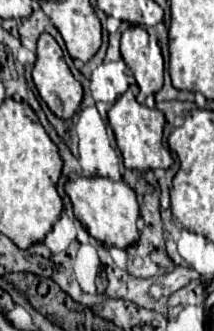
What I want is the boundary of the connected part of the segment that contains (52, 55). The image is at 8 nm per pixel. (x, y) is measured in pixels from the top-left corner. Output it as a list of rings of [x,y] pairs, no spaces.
[[[43,33],[37,41],[37,61],[33,67],[33,83],[39,91],[39,97],[47,103],[47,107],[59,117],[59,119],[69,119],[77,113],[81,101],[83,101],[83,89],[81,83],[73,77],[71,69],[67,67],[65,59],[63,59],[63,51],[57,45],[57,41],[49,35]]]

